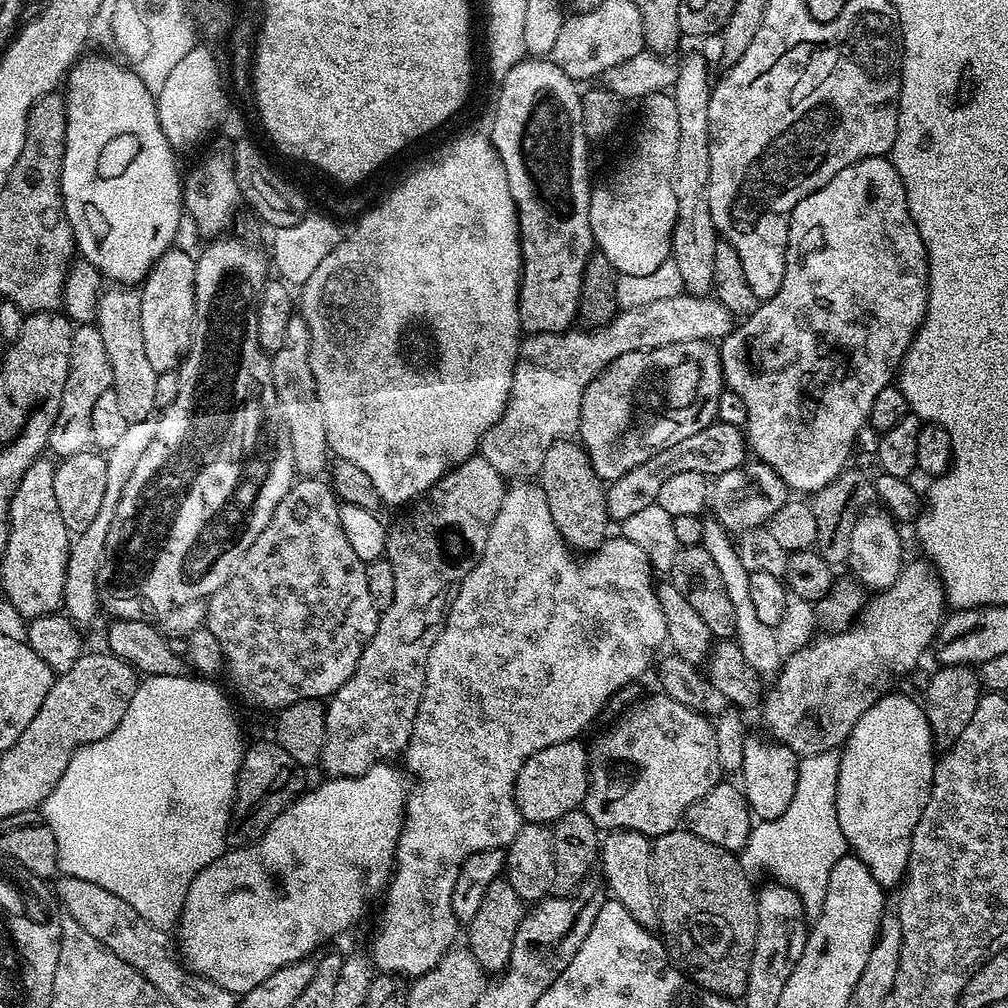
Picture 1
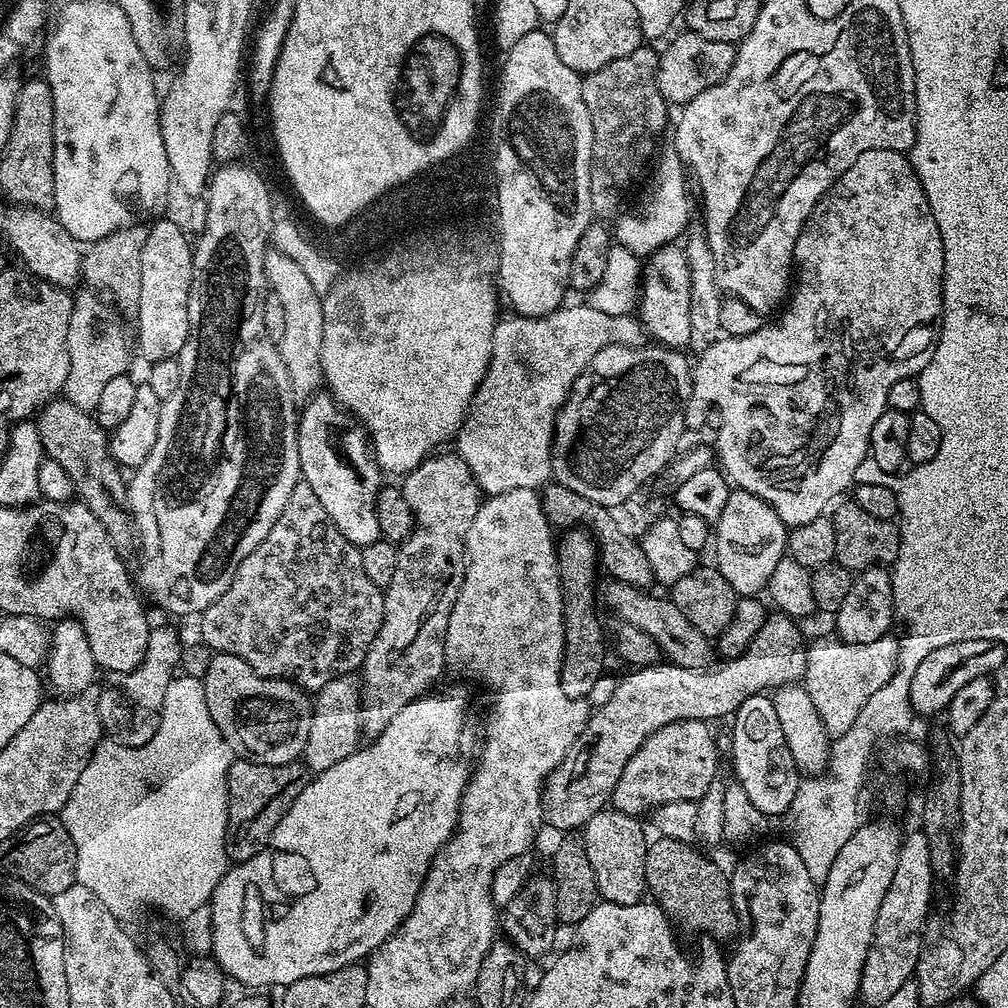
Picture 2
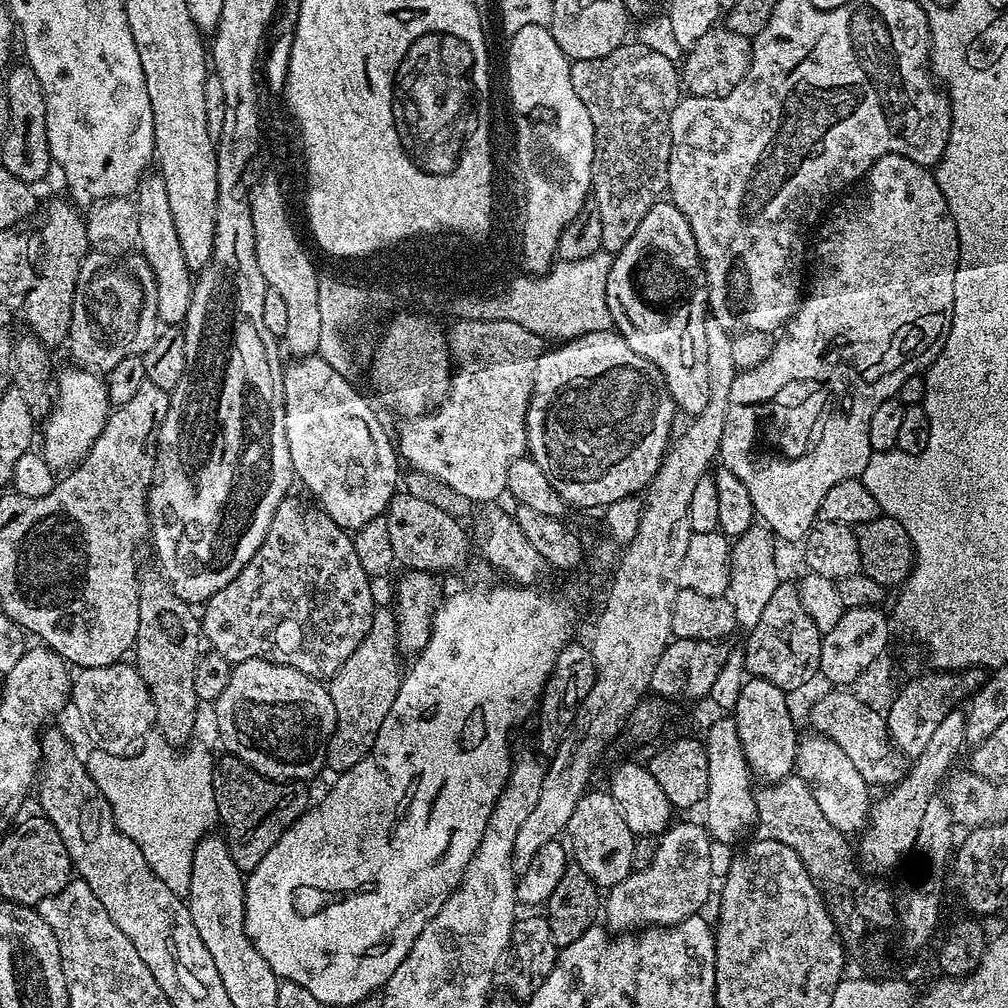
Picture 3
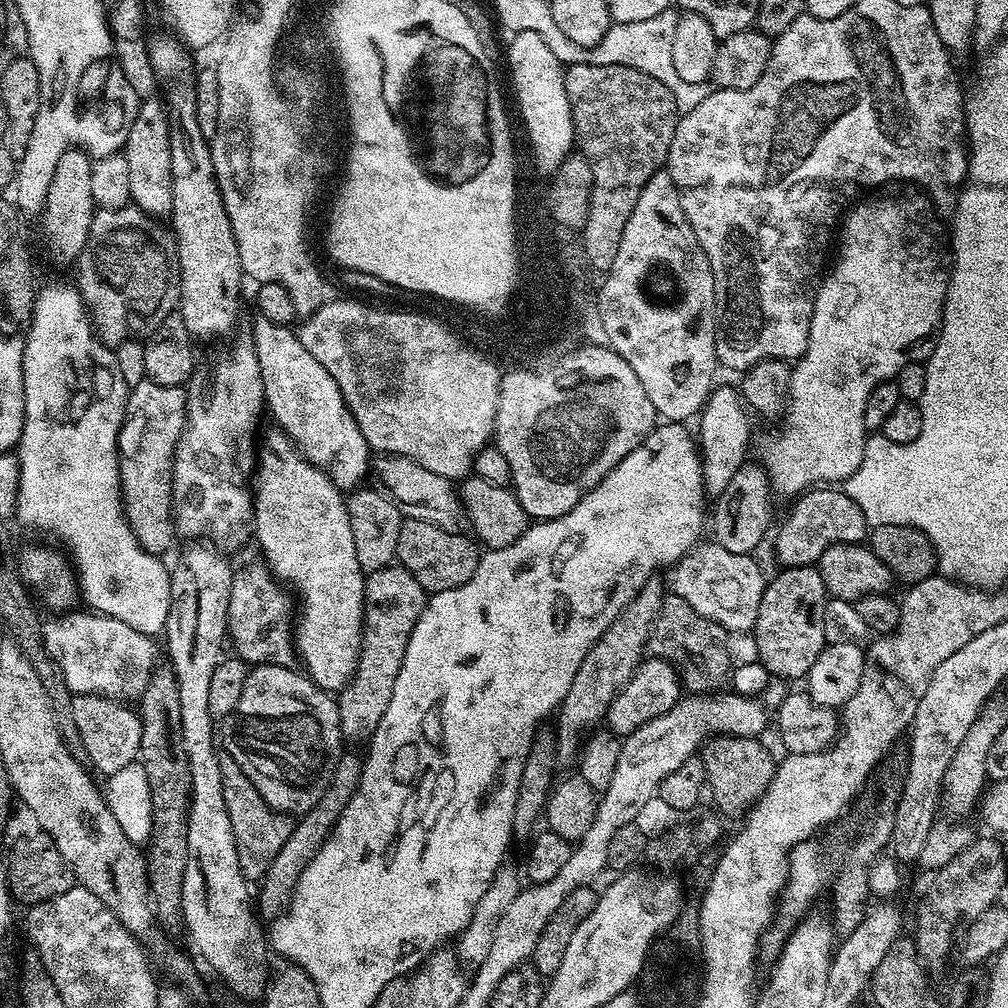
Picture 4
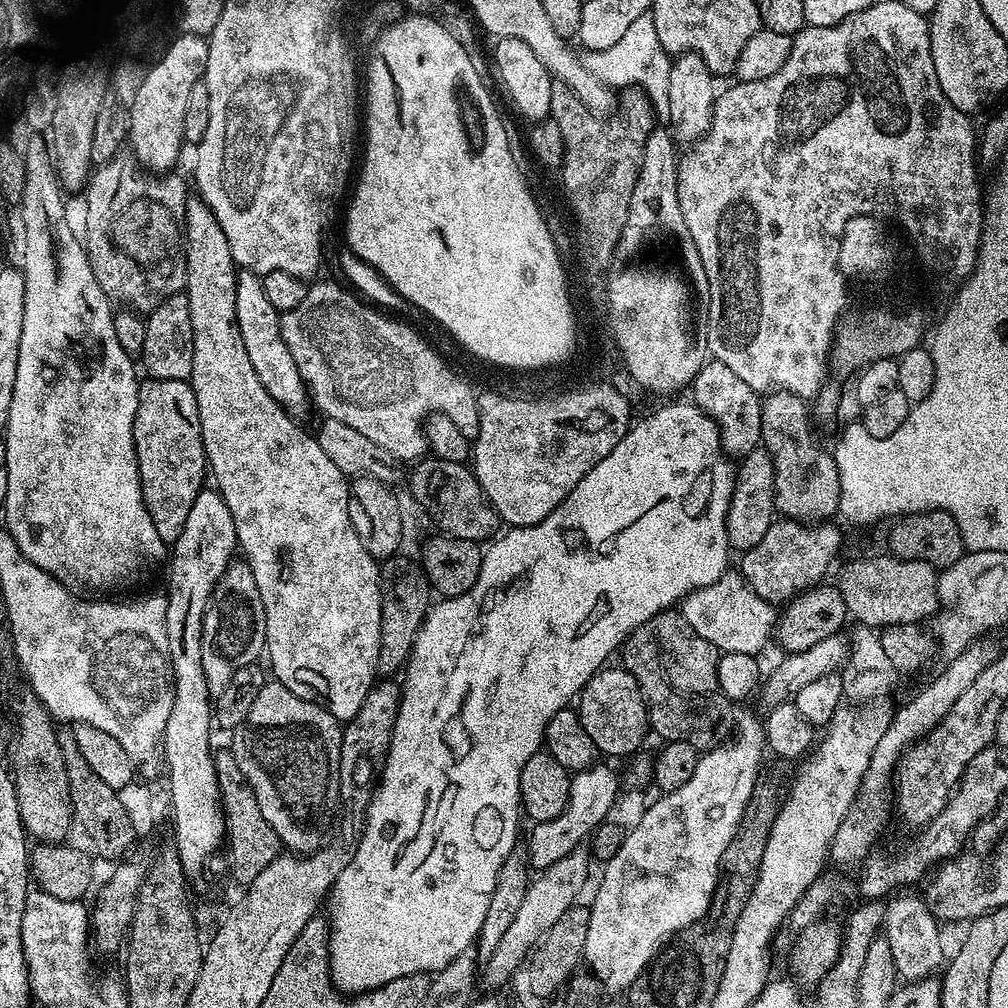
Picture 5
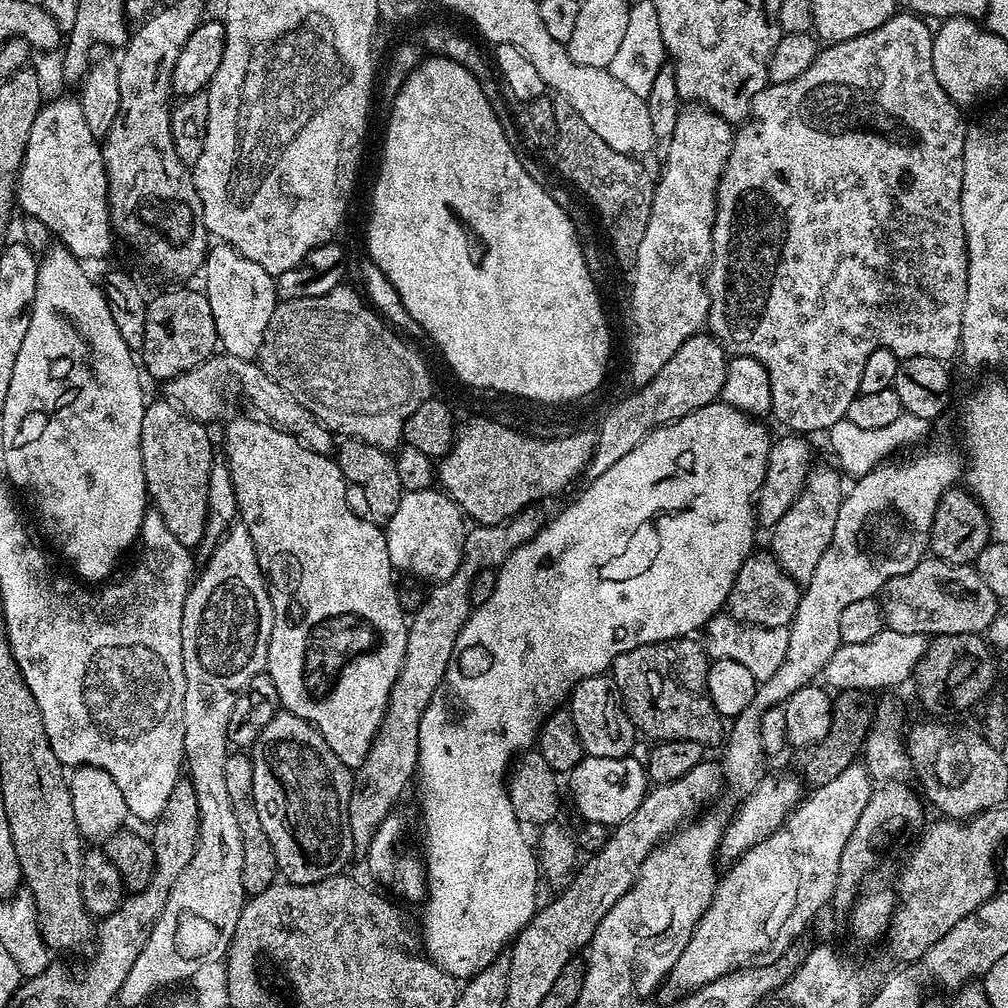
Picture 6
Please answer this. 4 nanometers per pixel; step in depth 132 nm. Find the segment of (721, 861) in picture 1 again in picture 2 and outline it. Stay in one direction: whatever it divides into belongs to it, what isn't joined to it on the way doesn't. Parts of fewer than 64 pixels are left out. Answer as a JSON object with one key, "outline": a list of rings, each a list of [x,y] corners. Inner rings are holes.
{"outline":[[[653,839],[646,854],[644,882],[651,899],[659,904],[677,929],[704,932],[700,934],[723,942],[727,936],[737,935],[738,909],[732,903],[730,880],[710,857],[692,847],[696,846],[686,840]]]}

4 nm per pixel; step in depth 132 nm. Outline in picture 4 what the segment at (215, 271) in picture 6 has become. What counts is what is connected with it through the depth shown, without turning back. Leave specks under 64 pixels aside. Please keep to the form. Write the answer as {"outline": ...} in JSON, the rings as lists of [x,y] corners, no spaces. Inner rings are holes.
{"outline":[[[257,315],[250,339],[258,354],[260,377],[264,383],[264,403],[276,419],[275,427],[296,445],[315,468],[321,468],[336,487],[352,490],[370,472],[370,449],[354,414],[338,390],[338,382],[330,378],[326,366],[302,346],[299,335],[287,324],[275,324]]]}

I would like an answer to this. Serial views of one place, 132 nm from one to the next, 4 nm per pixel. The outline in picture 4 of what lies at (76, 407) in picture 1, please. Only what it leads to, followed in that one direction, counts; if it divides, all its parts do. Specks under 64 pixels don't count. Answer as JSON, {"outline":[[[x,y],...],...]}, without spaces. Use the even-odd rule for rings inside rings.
{"outline":[[[101,208],[92,215],[88,245],[74,261],[75,287],[80,289],[92,320],[96,337],[115,346],[152,333],[177,307],[180,298],[180,263],[176,257],[176,237],[171,227],[164,228],[159,219],[147,216],[141,208]]]}

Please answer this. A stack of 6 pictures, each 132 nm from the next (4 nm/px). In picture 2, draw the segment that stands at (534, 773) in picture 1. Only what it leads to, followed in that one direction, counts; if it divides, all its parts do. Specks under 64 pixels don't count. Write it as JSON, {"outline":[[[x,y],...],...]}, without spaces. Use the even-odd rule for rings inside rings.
{"outline":[[[776,610],[764,621],[762,630],[754,636],[754,642],[750,642],[750,646],[741,656],[725,659],[724,665],[714,669],[713,672],[701,668],[684,669],[669,662],[648,664],[645,668],[633,667],[629,671],[632,672],[629,676],[619,677],[616,680],[616,689],[612,691],[606,703],[599,705],[589,715],[579,747],[568,755],[544,781],[544,795],[540,798],[544,811],[543,823],[564,832],[560,834],[575,833],[572,832],[575,828],[576,831],[583,829],[584,824],[590,822],[590,818],[594,818],[594,814],[609,807],[614,786],[618,786],[618,778],[622,778],[622,770],[626,770],[626,762],[634,758],[638,746],[642,746],[642,742],[646,742],[650,734],[662,730],[662,726],[670,726],[670,722],[679,720],[713,722],[712,720],[720,720],[723,716],[731,717],[738,710],[738,706],[746,702],[746,698],[803,681],[804,672],[807,670],[808,647],[805,636],[801,632],[801,625],[793,617]]]}

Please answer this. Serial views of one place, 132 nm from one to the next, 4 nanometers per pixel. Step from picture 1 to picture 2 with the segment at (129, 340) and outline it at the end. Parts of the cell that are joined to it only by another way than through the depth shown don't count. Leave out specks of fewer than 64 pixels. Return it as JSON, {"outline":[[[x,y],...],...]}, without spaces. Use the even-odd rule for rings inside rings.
{"outline":[[[139,226],[117,228],[116,232],[89,243],[83,249],[82,280],[91,291],[107,298],[121,314],[135,313],[138,294],[142,294],[142,258],[140,247],[144,245],[145,229]]]}

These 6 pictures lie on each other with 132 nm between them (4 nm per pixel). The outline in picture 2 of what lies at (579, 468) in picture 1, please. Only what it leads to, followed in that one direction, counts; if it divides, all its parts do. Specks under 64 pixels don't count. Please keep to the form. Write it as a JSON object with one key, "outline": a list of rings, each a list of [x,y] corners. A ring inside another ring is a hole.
{"outline":[[[573,526],[559,537],[556,546],[556,564],[560,568],[560,589],[564,592],[564,657],[560,682],[562,694],[572,700],[589,697],[594,682],[604,675],[604,632],[600,629],[598,607],[598,557],[596,541],[583,527]]]}

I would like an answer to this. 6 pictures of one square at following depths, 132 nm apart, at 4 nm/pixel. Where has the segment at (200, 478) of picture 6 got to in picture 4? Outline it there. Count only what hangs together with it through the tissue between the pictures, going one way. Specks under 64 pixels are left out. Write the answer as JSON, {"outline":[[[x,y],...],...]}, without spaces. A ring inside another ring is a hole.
{"outline":[[[145,378],[142,382],[131,385],[128,394],[128,405],[124,408],[124,424],[118,434],[117,449],[122,453],[120,458],[120,483],[122,485],[122,495],[124,498],[124,517],[128,520],[129,526],[134,530],[138,542],[144,547],[145,552],[154,554],[158,557],[165,555],[164,551],[172,544],[172,539],[177,539],[176,522],[174,519],[174,509],[172,506],[172,467],[176,461],[176,443],[184,429],[184,419],[186,418],[186,402],[188,401],[187,391],[183,387],[175,388],[174,386],[158,386],[158,382]]]}

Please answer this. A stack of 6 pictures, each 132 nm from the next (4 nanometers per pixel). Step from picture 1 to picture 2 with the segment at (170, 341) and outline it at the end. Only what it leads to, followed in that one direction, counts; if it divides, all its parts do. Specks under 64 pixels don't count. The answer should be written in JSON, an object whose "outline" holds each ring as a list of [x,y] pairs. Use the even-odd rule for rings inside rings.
{"outline":[[[165,218],[154,221],[152,229],[149,227],[144,233],[144,245],[140,247],[142,294],[138,294],[138,306],[134,319],[136,319],[136,340],[140,343],[140,352],[145,356],[145,361],[165,360],[171,356],[179,357],[182,346],[186,346],[186,338],[192,325],[188,317],[188,299],[192,281],[192,250],[190,236]]]}

